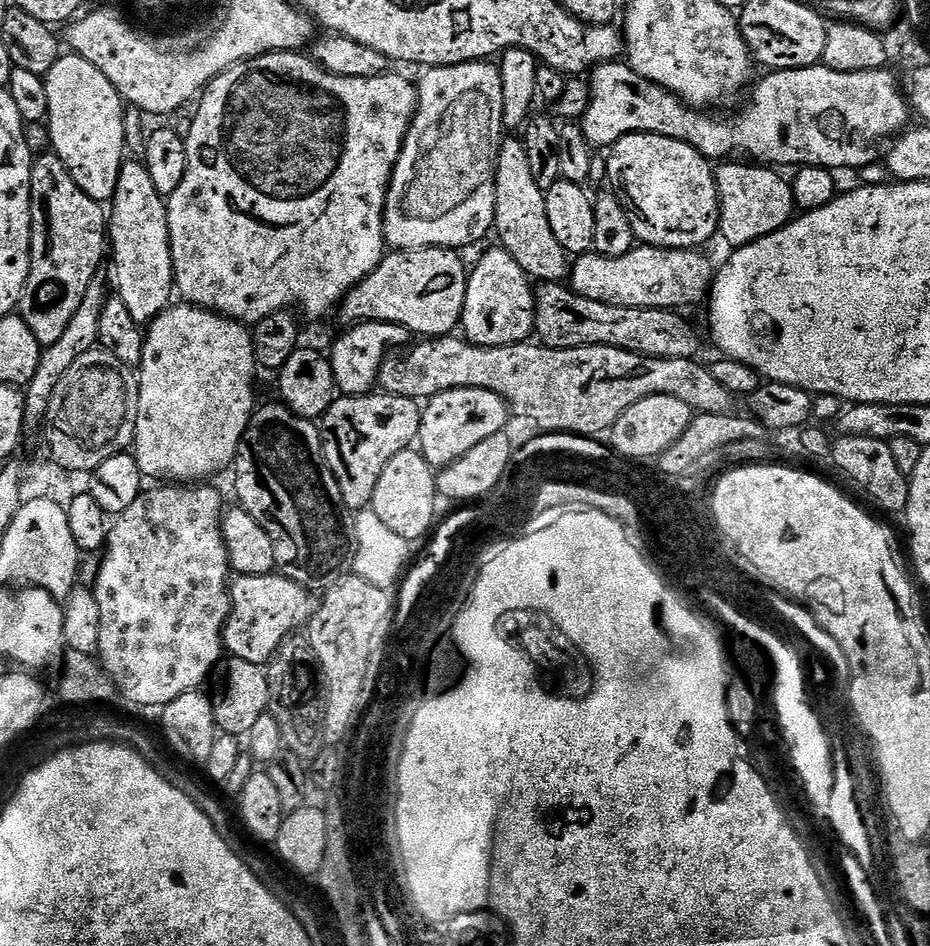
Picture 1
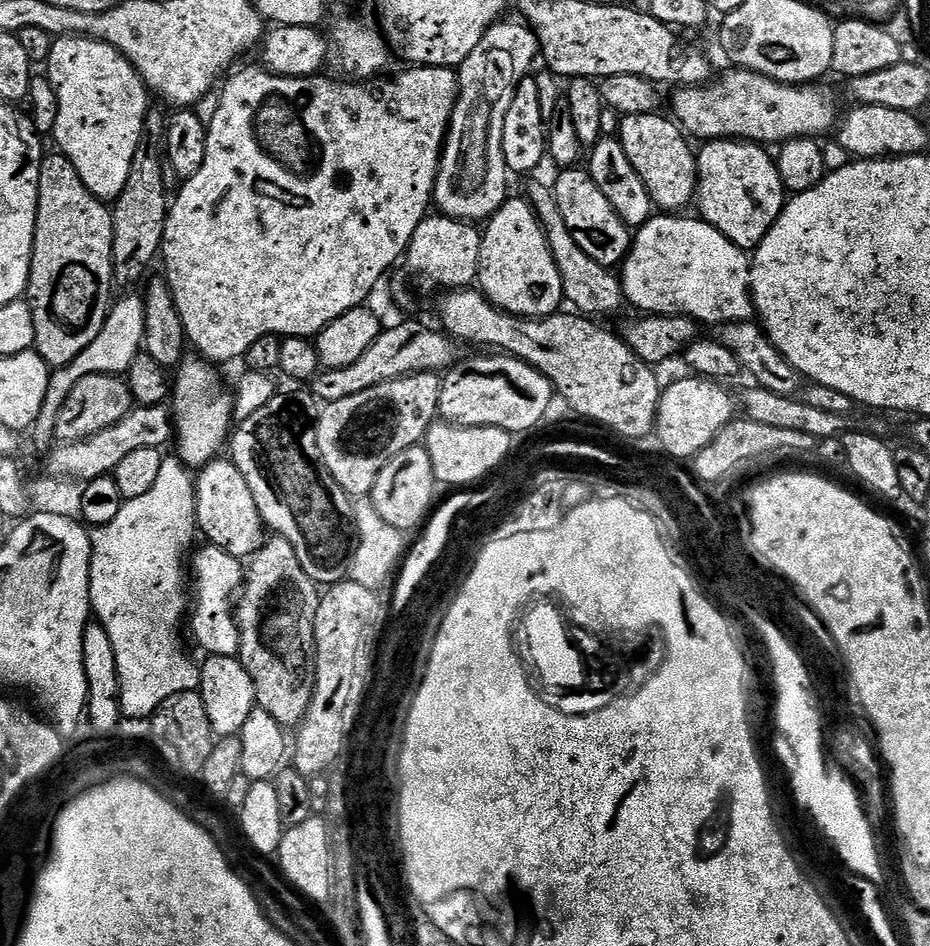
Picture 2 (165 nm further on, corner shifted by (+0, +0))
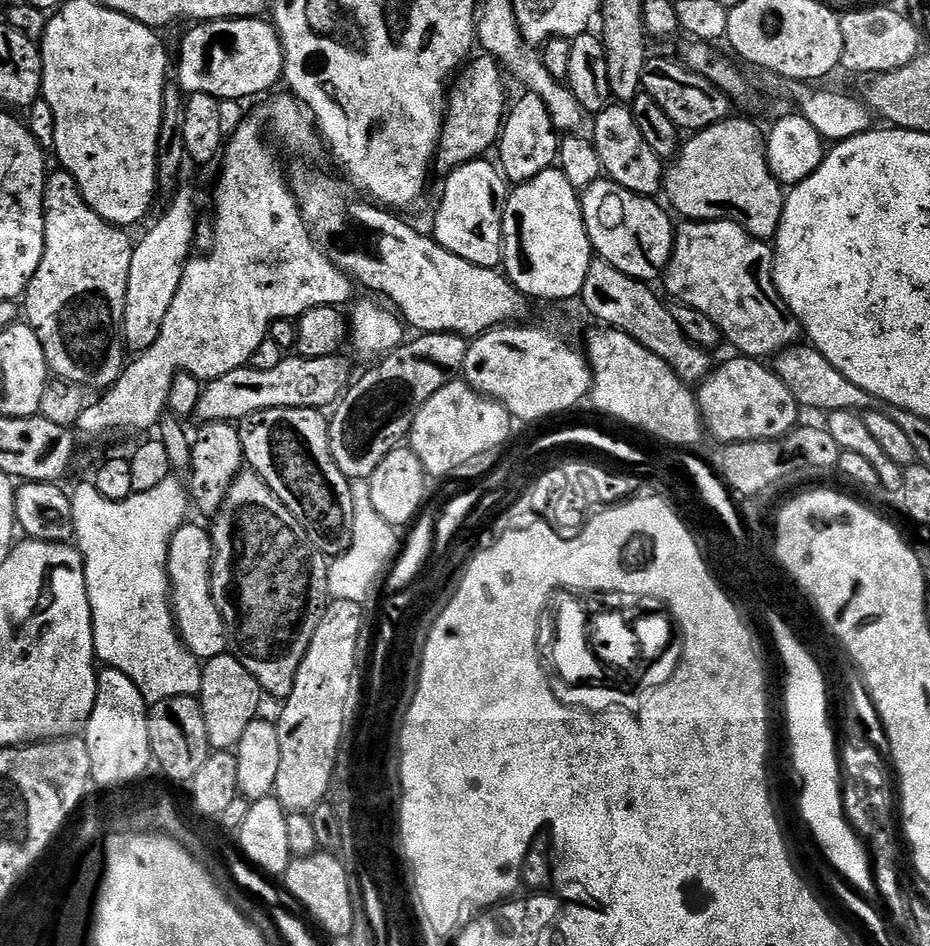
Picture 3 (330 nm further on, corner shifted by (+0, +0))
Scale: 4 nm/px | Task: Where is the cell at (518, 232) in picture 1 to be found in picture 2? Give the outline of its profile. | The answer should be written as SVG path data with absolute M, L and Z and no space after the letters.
M536 184L526 193L527 199L533 208L536 209L540 223L544 225L544 233L548 235L550 250L554 254L554 260L562 274L564 283L564 299L570 305L573 304L575 311L580 314L587 314L592 318L604 318L607 312L616 312L626 304L624 286L621 277L615 271L603 268L594 258L590 258L574 242L562 214L558 210L555 191L544 184Z

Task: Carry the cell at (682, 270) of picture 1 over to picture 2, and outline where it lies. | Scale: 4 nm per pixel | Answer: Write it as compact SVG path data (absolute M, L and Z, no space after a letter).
M656 214L635 233L632 248L622 265L625 299L644 314L689 316L708 324L739 324L754 316L752 301L752 265L750 256L726 234L702 218L687 220L684 214Z

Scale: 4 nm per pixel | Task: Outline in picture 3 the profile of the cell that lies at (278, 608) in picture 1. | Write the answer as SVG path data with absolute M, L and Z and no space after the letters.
M185 522L173 535L168 552L168 583L172 618L180 641L197 660L207 662L229 651L224 619L212 597L212 538L207 527Z

